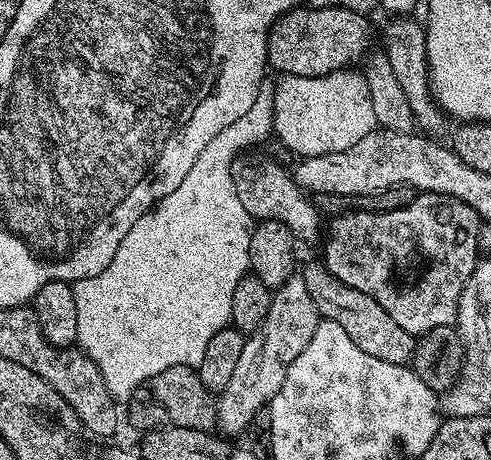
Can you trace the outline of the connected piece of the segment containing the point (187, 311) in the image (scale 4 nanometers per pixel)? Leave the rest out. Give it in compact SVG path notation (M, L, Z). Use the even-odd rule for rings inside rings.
M264 80L252 96L248 112L244 112L236 124L228 124L228 128L224 128L224 132L215 136L205 146L204 152L196 156L196 164L192 164L180 188L168 192L164 200L150 207L143 218L132 224L108 268L96 276L73 283L77 345L94 361L96 368L100 368L100 376L104 376L104 384L108 384L108 392L114 399L129 399L140 383L173 366L196 368L200 360L204 360L208 340L231 325L232 292L236 292L236 284L247 277L250 269L248 244L252 219L244 204L240 204L240 196L236 196L230 163L241 151L238 150L241 146L274 134L274 90L275 83Z

